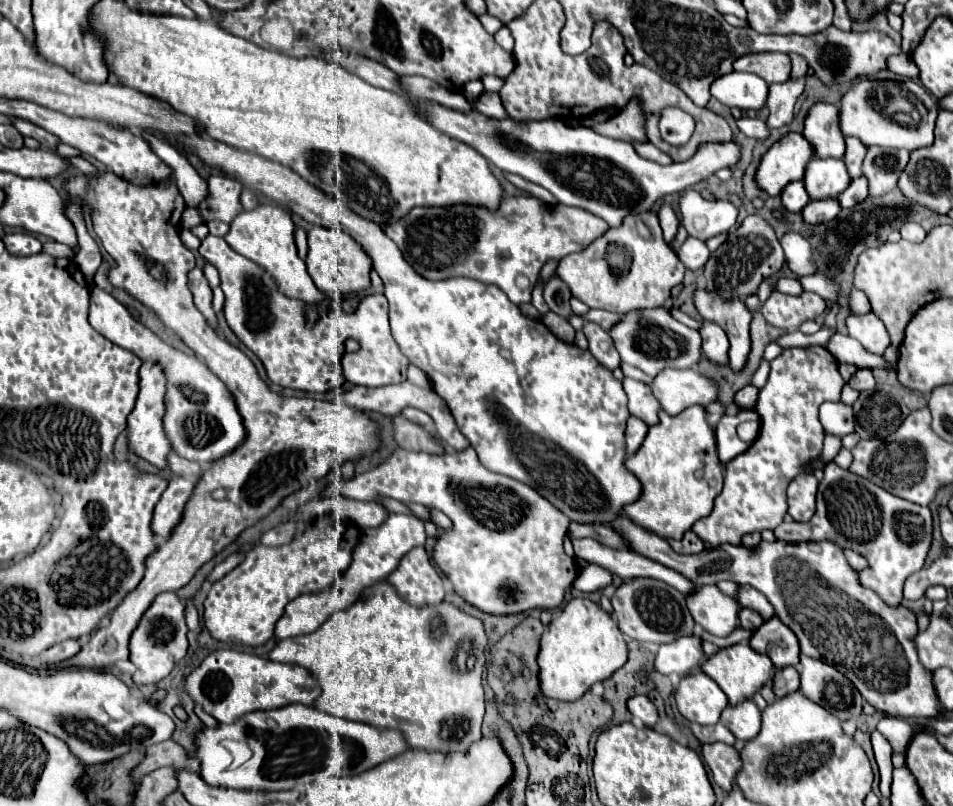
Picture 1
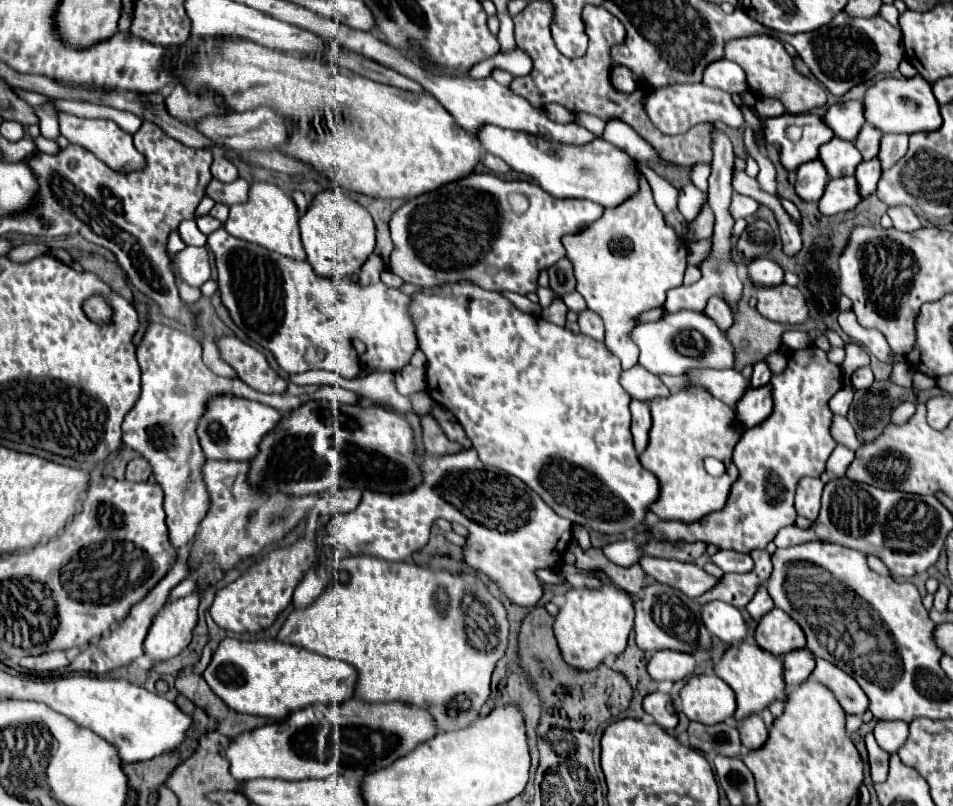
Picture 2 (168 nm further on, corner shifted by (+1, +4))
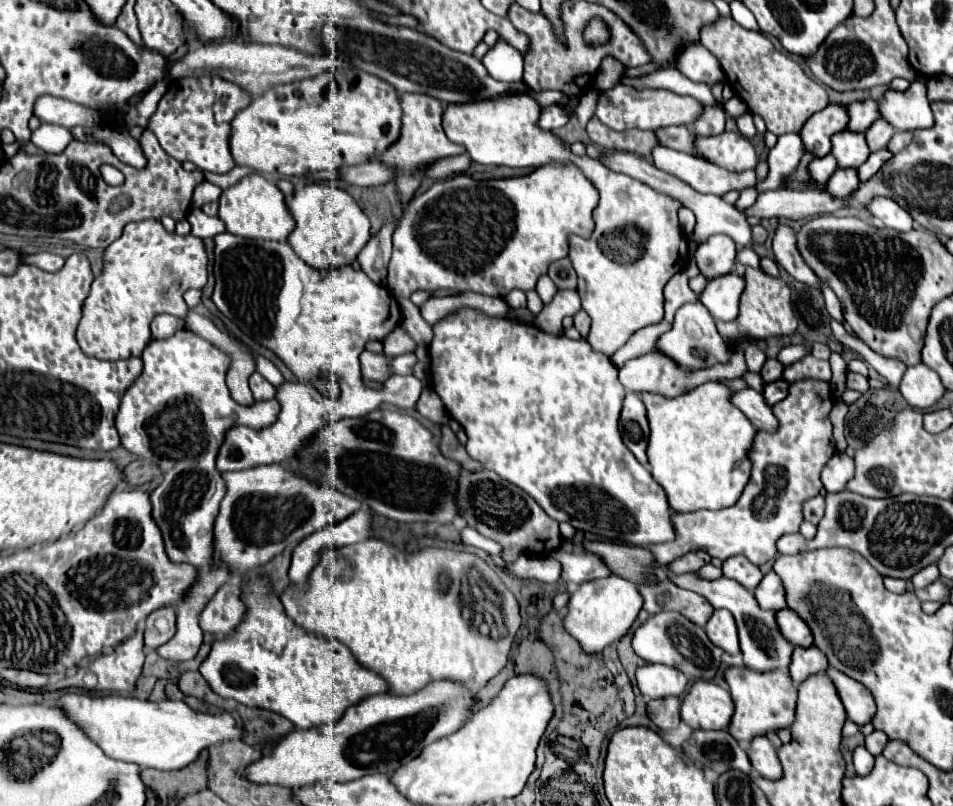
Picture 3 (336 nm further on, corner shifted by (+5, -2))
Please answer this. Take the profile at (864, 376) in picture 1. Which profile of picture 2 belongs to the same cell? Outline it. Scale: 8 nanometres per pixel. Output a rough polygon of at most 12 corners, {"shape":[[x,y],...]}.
{"shape":[[859,367],[851,375],[855,389],[867,389],[873,383],[869,367]]}

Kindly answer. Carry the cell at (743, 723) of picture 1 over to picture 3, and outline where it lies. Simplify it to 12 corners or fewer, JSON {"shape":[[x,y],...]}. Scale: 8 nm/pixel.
{"shape":[[767,737],[747,747],[753,769],[765,779],[781,779],[777,749]]}

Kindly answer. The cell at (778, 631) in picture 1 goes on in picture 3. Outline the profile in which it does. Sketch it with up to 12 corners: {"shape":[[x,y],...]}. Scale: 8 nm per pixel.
{"shape":[[781,609],[779,629],[793,645],[813,645],[809,625],[793,609]]}

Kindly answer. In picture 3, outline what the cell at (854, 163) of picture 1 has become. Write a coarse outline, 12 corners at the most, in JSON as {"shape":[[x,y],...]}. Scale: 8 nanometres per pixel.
{"shape":[[885,119],[865,131],[871,151],[885,149],[895,133]]}

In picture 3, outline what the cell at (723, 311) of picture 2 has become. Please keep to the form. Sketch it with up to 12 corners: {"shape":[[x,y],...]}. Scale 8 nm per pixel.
{"shape":[[735,271],[707,281],[699,301],[733,321],[745,279]]}

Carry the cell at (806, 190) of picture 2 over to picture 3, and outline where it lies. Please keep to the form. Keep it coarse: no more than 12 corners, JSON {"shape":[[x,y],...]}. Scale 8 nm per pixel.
{"shape":[[835,157],[813,159],[811,179],[827,183],[837,169]]}

